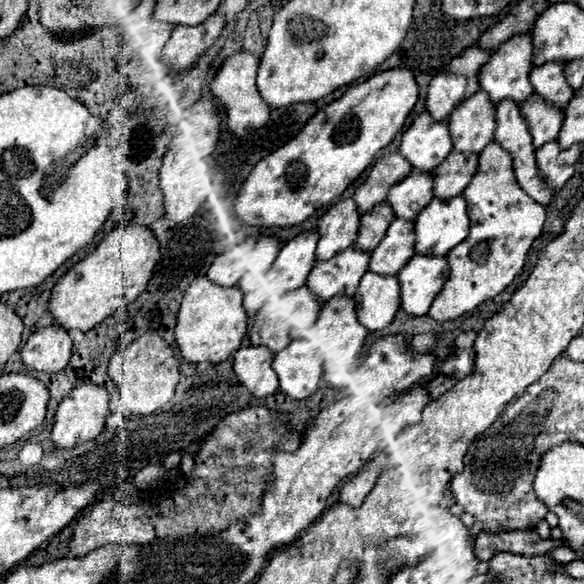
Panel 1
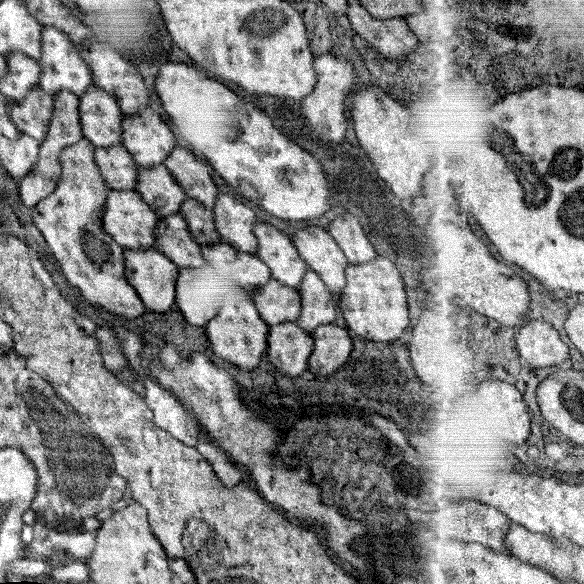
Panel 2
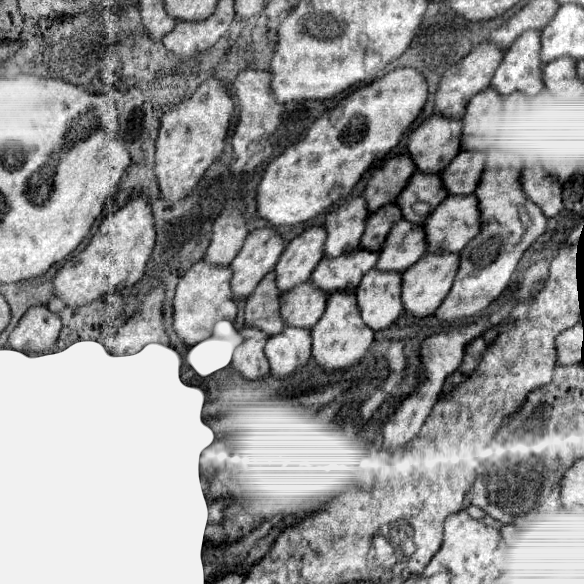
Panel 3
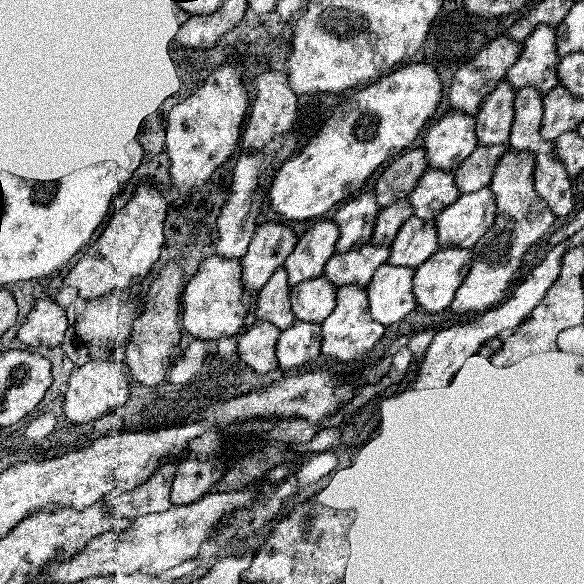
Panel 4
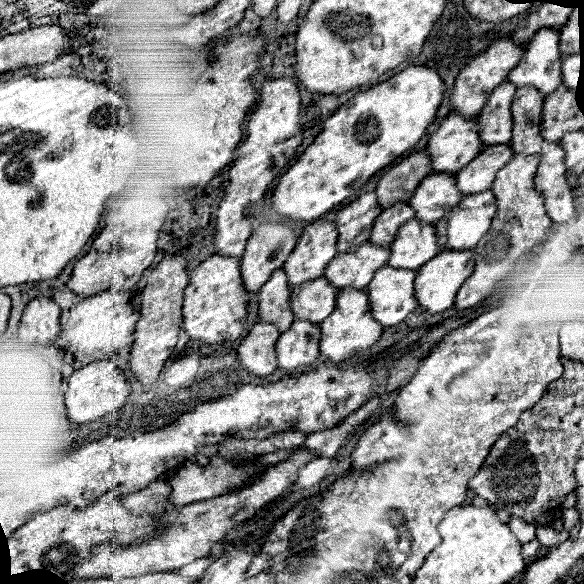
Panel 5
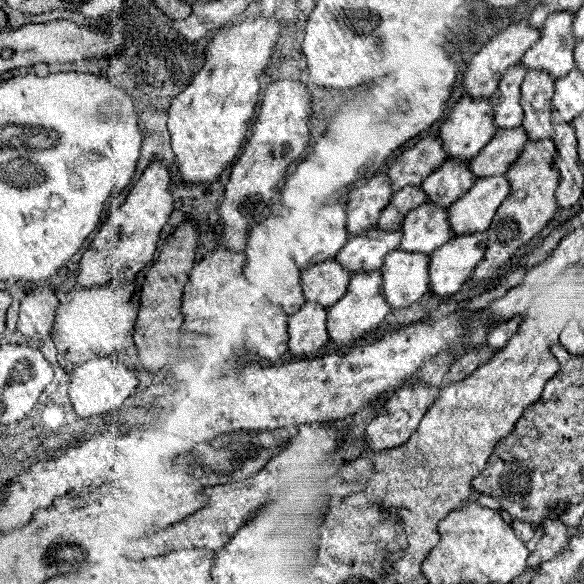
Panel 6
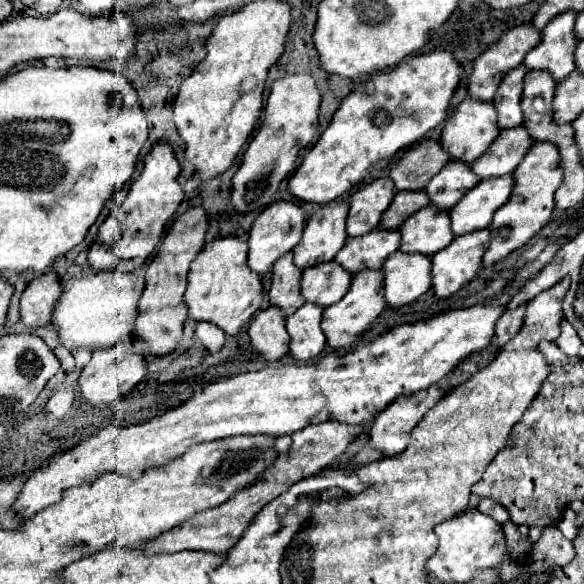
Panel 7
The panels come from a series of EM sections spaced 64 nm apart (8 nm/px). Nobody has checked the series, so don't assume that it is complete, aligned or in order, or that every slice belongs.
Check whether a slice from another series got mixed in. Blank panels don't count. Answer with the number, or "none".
none

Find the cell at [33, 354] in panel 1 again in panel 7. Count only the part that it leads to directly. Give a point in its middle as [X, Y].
[40, 298]

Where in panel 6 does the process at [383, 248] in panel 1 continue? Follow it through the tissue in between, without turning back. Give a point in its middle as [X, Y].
[426, 229]

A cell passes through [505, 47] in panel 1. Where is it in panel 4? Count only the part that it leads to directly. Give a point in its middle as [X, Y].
[538, 63]

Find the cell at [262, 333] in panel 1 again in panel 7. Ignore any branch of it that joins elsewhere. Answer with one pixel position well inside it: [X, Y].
[285, 294]

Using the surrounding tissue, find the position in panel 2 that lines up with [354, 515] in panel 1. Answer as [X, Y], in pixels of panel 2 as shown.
[233, 498]

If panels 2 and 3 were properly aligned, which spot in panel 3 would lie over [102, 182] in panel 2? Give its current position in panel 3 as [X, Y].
[473, 191]

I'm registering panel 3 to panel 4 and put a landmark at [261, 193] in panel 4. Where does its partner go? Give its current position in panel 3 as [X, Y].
[253, 193]

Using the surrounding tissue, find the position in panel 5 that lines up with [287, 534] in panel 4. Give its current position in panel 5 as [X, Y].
[283, 540]

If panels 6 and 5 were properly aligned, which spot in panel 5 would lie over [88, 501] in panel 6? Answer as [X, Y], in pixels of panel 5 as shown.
[87, 501]

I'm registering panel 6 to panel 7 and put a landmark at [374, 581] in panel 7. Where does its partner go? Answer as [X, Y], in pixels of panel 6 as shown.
[378, 575]

